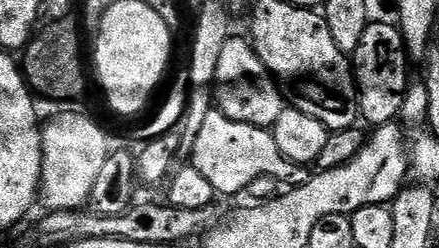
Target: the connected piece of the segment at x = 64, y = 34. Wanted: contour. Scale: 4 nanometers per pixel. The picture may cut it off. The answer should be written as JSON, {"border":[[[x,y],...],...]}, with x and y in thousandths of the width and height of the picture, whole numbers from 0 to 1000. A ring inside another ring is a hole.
{"border":[[[159,69],[96,105],[55,194],[52,298],[77,387],[132,399],[139,415],[191,391],[194,254],[185,242],[185,125],[171,81]]]}

